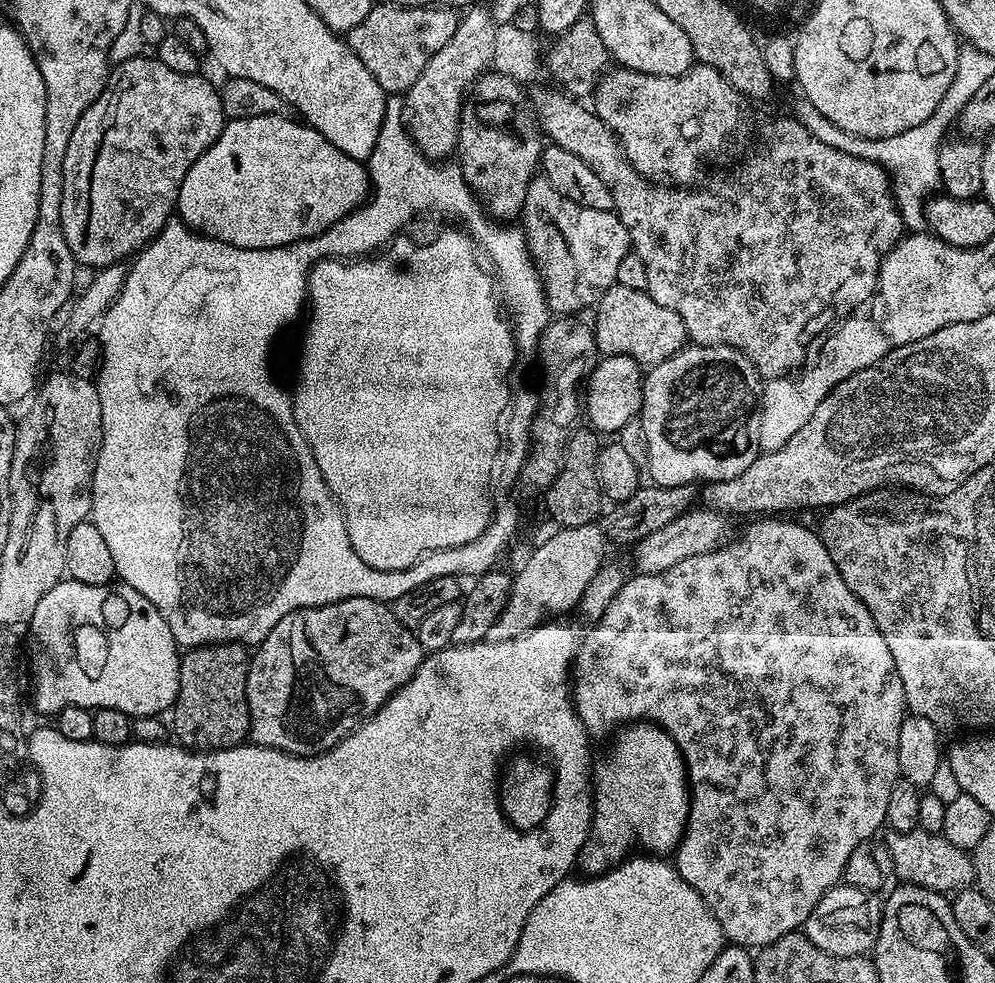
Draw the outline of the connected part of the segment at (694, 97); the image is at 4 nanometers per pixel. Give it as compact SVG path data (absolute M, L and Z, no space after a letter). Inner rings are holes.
M699 62L683 76L642 74L619 66L605 71L594 93L594 111L618 138L620 151L649 182L692 186L704 163L724 152L744 124L745 97L714 66Z

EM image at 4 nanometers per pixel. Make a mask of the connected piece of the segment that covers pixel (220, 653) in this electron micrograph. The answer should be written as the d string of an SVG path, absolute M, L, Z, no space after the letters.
M235 640L225 644L203 644L181 655L180 685L176 703L170 709L170 732L181 748L213 752L236 748L249 739L250 706L246 702L249 659L249 649Z

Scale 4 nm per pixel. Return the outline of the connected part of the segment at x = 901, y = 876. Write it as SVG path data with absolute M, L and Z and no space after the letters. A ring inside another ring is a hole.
M917 830L915 832L889 831L887 835L886 843L890 856L894 858L897 881L945 894L955 894L961 888L973 887L976 875L971 855L958 850L958 846L950 846L950 842L946 842L942 834L936 835Z

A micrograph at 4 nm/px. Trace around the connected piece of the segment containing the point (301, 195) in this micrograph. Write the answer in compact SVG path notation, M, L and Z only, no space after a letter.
M281 114L279 116L263 116L262 118L228 120L222 134L200 155L198 162L194 162L194 166L190 166L186 178L182 178L182 186L178 190L178 198L176 199L176 212L179 219L183 220L193 232L198 232L202 236L209 236L215 240L221 240L230 246L238 246L239 248L284 248L288 244L293 244L299 240L319 236L322 230L334 226L334 222L338 222L342 218L346 218L346 214L356 211L368 199L369 195L368 169L361 161L342 154L342 150L338 150L338 146L326 142L326 138L322 138L322 134L318 134L318 130L314 130L309 124L296 118L291 120L288 114Z

